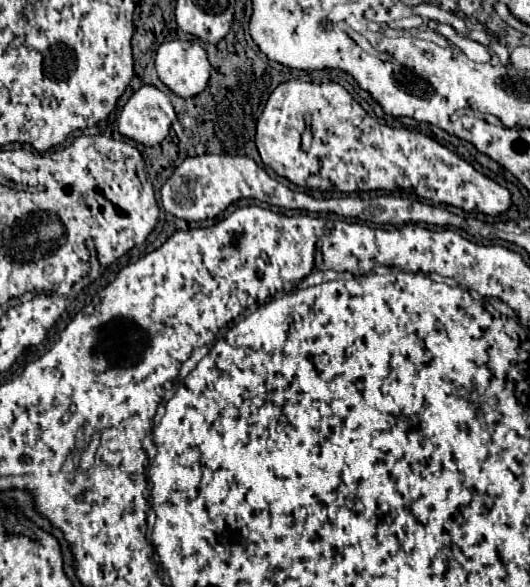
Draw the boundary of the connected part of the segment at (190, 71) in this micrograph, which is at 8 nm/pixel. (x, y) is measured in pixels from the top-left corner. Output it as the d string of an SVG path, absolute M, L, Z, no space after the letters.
M191 41L163 43L157 49L155 67L169 91L183 99L199 95L207 87L211 71L205 49Z

